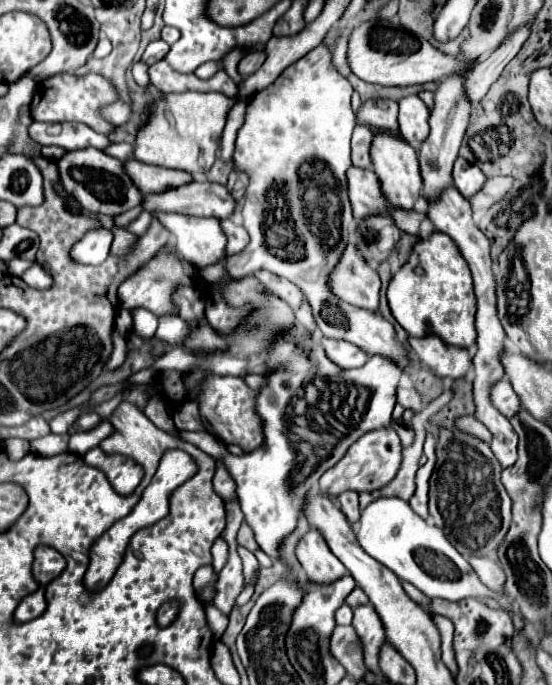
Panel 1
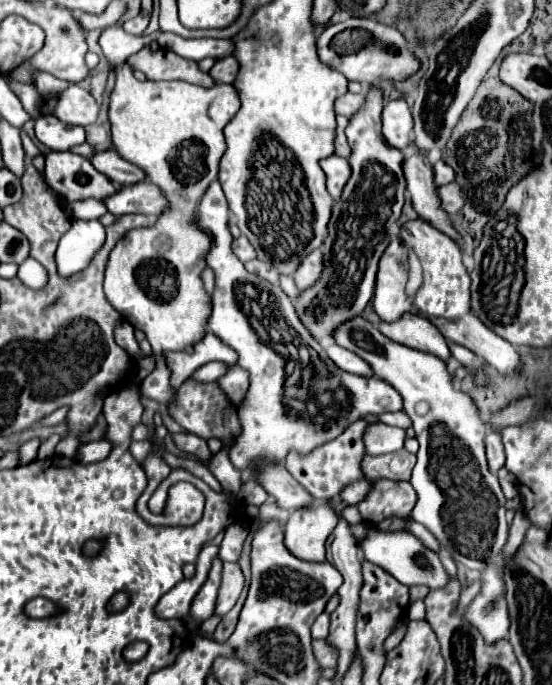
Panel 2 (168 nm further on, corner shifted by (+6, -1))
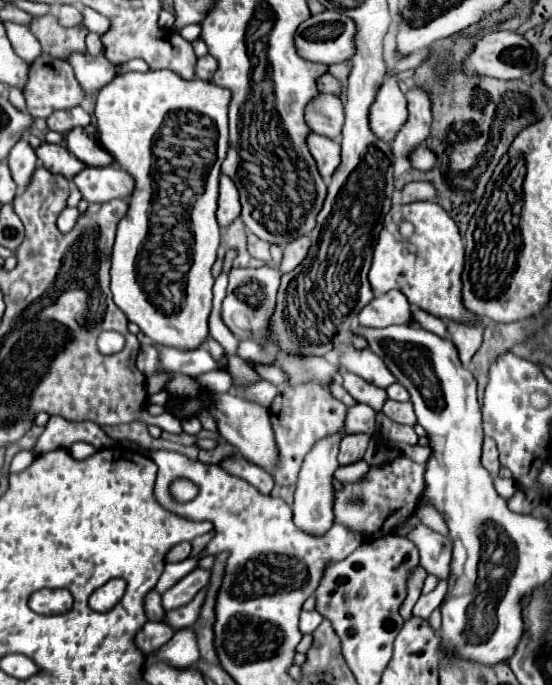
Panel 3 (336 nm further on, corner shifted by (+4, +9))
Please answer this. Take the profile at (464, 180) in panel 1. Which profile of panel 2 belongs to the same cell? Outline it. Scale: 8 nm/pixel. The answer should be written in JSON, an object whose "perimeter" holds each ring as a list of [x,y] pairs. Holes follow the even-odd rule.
{"perimeter":[[[442,159],[434,163],[434,175],[436,175],[436,185],[438,187],[456,181],[456,171],[452,171],[452,167],[448,167]]]}

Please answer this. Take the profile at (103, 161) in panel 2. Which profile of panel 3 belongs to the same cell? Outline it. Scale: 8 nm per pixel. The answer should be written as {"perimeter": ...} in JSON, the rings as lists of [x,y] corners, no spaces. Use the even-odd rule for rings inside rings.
{"perimeter":[[[88,125],[88,127],[74,127],[66,133],[66,147],[68,151],[80,159],[84,165],[90,167],[104,167],[112,163],[110,153],[106,153],[106,149],[102,149],[102,145],[96,141],[96,127]]]}

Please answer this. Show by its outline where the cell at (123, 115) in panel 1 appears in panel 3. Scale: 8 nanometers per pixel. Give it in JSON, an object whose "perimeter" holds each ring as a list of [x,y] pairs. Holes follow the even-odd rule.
{"perimeter":[[[42,53],[34,63],[28,67],[28,81],[24,87],[24,99],[26,99],[26,109],[34,117],[50,117],[54,111],[68,109],[74,105],[80,105],[84,101],[84,91],[80,83],[74,77],[72,67],[66,63],[66,59]]]}

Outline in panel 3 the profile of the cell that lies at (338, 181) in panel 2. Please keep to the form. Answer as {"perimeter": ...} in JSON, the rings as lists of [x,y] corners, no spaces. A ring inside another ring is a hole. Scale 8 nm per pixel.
{"perimeter":[[[310,133],[306,137],[306,145],[316,161],[316,167],[326,183],[330,183],[332,173],[340,165],[340,143],[330,137],[322,137],[316,133]]]}

